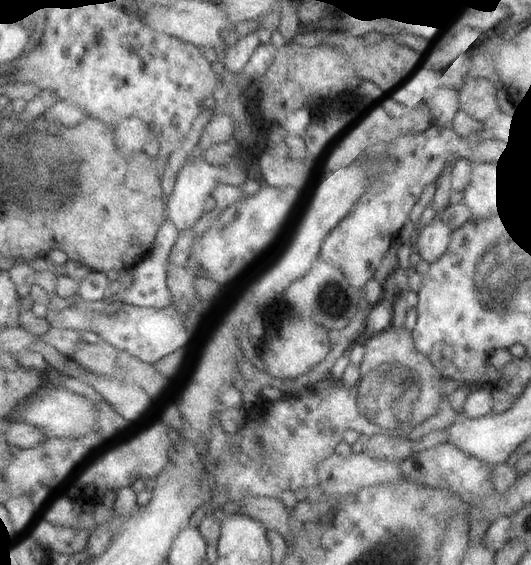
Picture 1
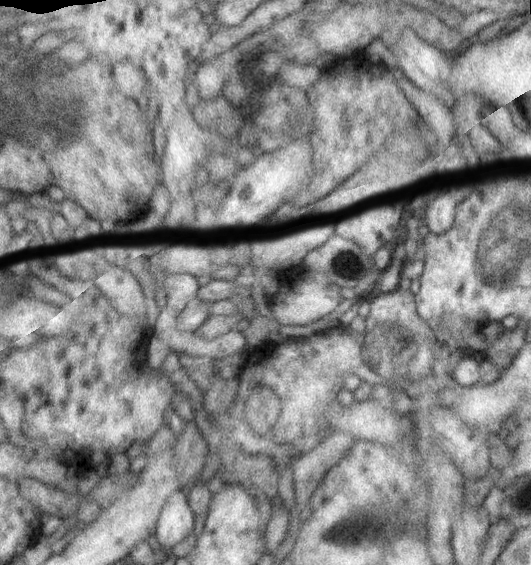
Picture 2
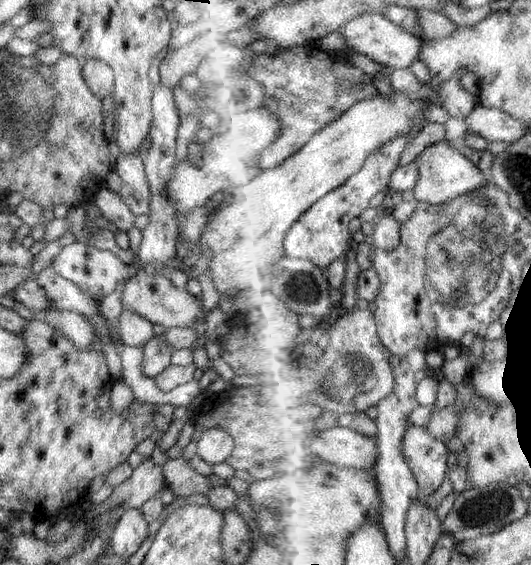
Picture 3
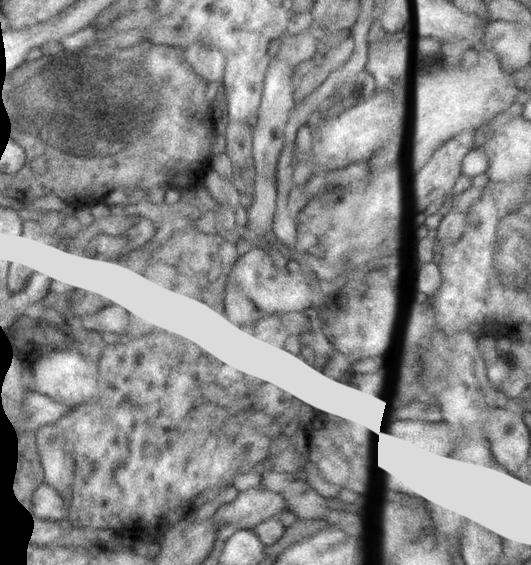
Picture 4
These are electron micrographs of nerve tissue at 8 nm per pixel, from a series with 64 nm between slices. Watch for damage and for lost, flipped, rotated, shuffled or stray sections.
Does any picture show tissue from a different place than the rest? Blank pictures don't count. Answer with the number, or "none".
none

